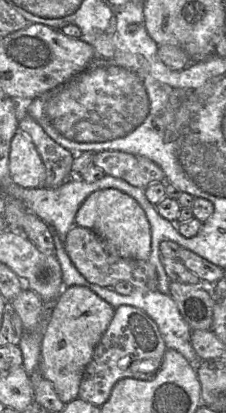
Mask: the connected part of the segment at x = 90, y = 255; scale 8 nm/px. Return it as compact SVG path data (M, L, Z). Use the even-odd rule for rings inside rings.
M75 224L66 235L63 243L72 263L88 282L112 288L119 281L128 281L135 289L157 290L156 268L148 260L136 260L109 254L105 250L102 240L93 230Z

